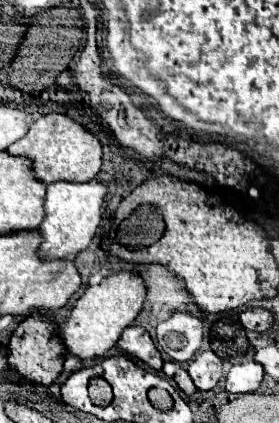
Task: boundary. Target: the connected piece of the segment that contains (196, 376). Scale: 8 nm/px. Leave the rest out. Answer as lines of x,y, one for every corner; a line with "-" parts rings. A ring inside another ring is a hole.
200,351
188,365
188,373
200,391
210,391
222,377
222,361
214,351

